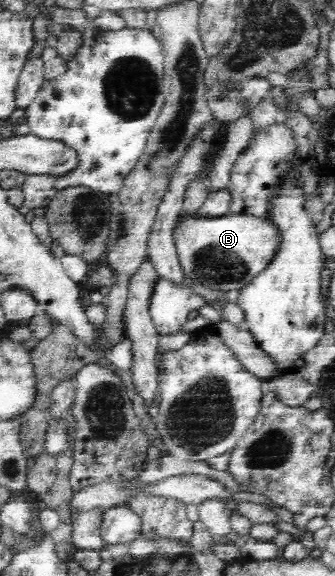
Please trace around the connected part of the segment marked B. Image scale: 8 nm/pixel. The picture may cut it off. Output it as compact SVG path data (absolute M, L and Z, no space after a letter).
M196 214L174 230L175 248L186 282L196 280L202 287L228 293L242 291L276 258L283 234L277 224L249 215L225 215L216 219L198 219Z

